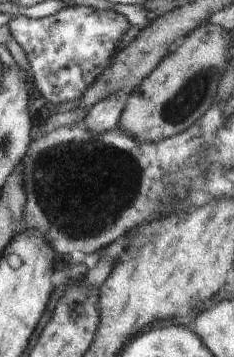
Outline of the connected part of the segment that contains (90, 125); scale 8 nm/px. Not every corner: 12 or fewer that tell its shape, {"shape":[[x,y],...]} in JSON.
{"shape":[[117,95],[97,101],[87,111],[85,127],[105,133],[119,124],[126,103]]}

